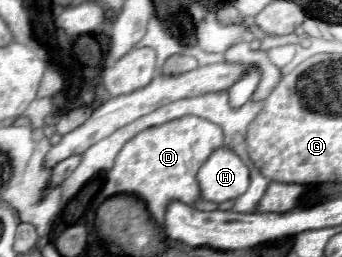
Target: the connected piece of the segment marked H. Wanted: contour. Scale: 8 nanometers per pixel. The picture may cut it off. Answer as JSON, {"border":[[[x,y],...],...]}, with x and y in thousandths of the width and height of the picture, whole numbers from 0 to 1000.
{"border":[[[640,576],[582,654],[576,708],[594,778],[646,794],[687,778],[728,732],[728,654],[681,584]]]}

